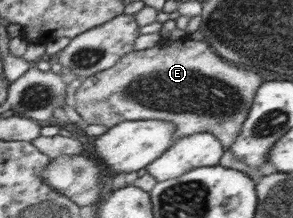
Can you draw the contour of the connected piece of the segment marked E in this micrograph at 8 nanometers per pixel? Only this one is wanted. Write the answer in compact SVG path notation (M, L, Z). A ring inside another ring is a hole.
M161 38L155 46L126 54L113 68L104 70L82 80L82 84L73 92L72 105L83 118L84 124L103 124L109 128L120 122L138 120L162 120L176 126L174 142L195 133L208 132L218 138L223 147L227 147L239 134L241 123L247 116L255 91L261 84L261 78L253 72L239 70L229 61L223 62L213 54L213 48L203 40L188 38L183 42L171 42Z

